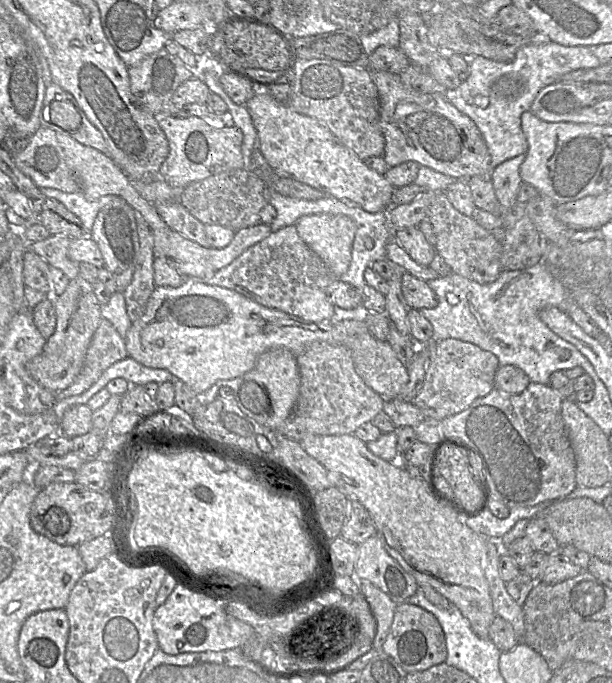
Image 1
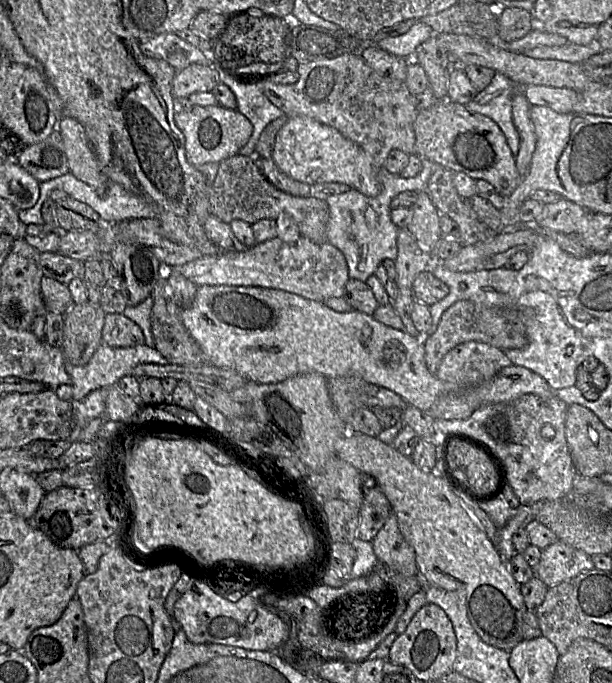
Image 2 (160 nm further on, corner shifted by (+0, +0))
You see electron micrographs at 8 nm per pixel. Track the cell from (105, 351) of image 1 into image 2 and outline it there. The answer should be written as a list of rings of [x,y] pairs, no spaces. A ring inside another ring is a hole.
[[[123,313],[106,314],[101,344],[114,348],[127,348],[142,345],[144,342],[142,329]]]

